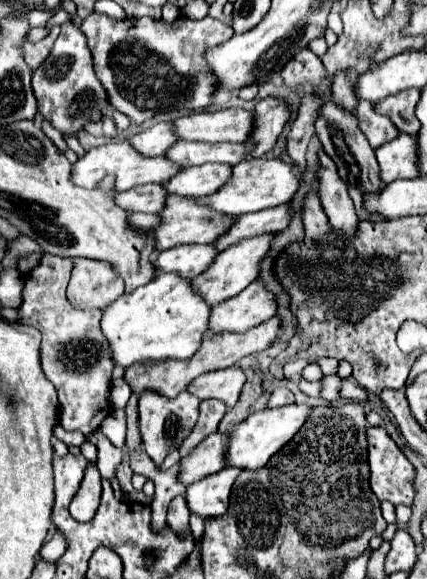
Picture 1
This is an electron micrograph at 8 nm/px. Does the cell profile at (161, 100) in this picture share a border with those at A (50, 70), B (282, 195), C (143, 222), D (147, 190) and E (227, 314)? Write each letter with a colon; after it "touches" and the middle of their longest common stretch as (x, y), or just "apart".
A: touches (93, 67)
B: apart
C: apart
D: apart
E: apart

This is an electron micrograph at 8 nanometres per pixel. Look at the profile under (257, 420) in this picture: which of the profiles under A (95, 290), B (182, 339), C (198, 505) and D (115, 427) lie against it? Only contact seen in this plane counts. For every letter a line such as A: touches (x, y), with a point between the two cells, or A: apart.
A: apart
B: apart
C: touches (233, 465)
D: apart

